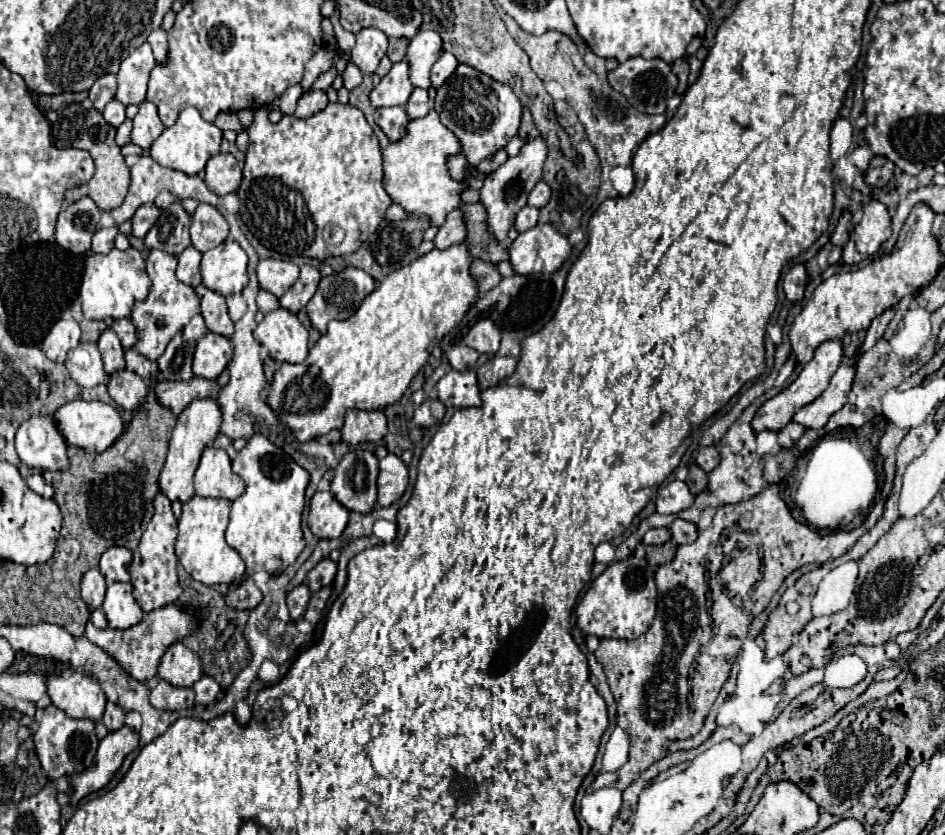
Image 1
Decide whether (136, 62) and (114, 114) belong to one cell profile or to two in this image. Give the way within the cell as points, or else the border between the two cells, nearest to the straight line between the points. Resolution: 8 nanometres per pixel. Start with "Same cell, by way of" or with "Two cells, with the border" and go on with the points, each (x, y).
Two cells, with the border (115, 97), (122, 104), (124, 104), (125, 107)

